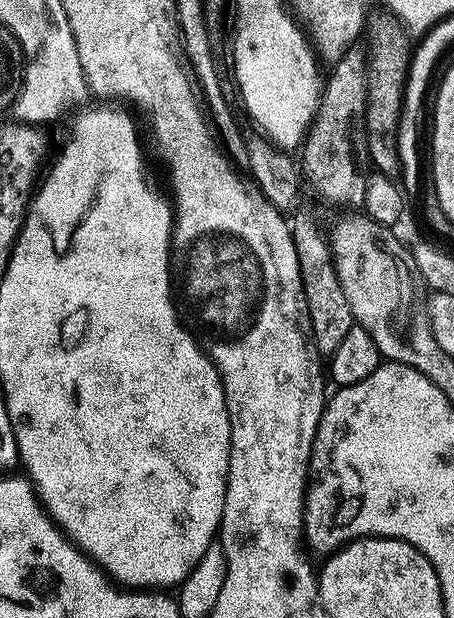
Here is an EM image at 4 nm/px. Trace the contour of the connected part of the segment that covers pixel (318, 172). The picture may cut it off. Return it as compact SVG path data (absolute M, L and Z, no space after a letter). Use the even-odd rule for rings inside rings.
M360 46L347 48L340 59L331 65L332 73L327 73L326 83L322 88L320 109L312 122L308 135L302 145L302 176L307 187L312 188L324 200L332 204L363 205L366 198L366 182L370 175L368 158L368 135L366 134L366 116L368 114L368 64L369 53Z

